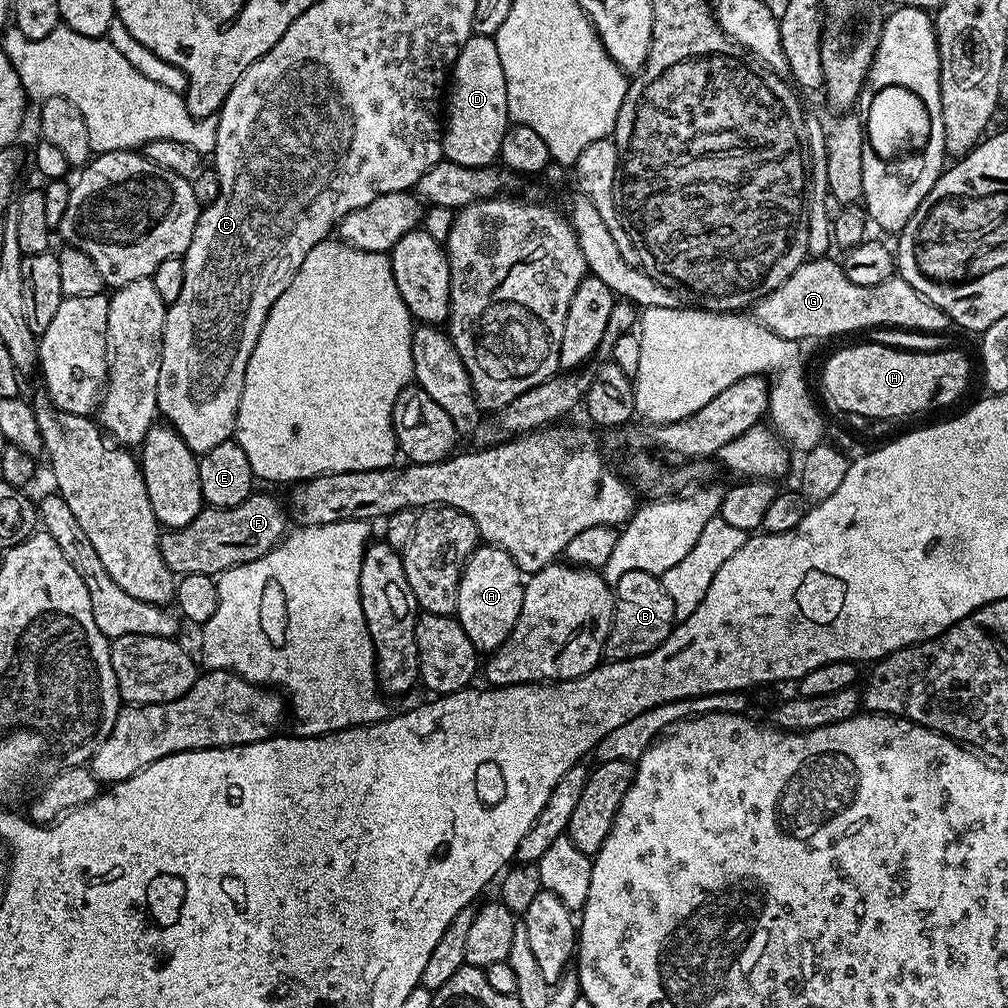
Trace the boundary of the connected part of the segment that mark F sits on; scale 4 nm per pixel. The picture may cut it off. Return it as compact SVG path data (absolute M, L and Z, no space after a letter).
M256 490L246 498L246 502L238 502L238 506L206 506L200 511L198 518L194 518L194 522L181 528L161 531L162 562L166 562L166 566L177 577L186 574L219 577L220 573L234 566L242 566L246 562L254 562L254 558L262 558L262 554L269 552L284 539L289 528L290 517L285 505L281 501L279 504L270 493Z

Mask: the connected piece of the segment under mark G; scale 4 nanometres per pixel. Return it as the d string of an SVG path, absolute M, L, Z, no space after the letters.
M832 258L809 259L778 290L766 294L754 306L755 319L782 339L797 342L815 336L840 336L863 328L909 328L912 332L940 332L949 327L947 314L934 306L914 286L893 278L878 286L858 286L846 278L843 267Z

